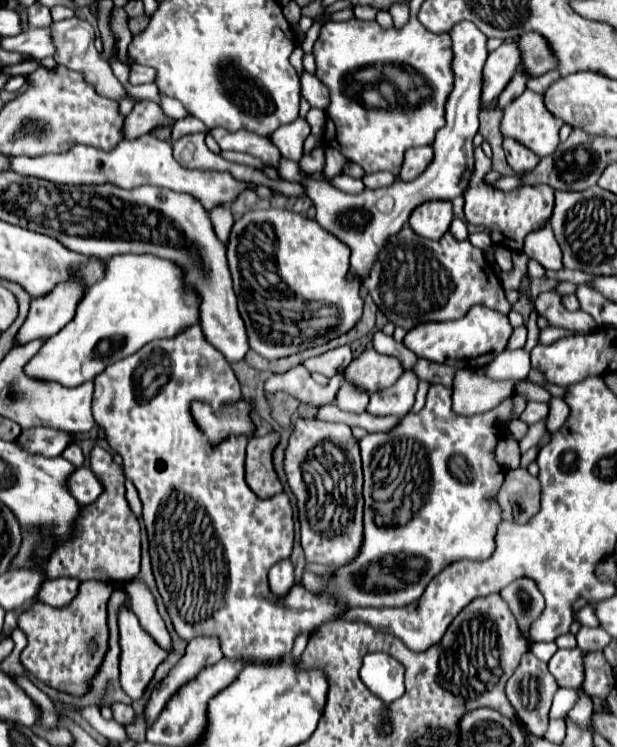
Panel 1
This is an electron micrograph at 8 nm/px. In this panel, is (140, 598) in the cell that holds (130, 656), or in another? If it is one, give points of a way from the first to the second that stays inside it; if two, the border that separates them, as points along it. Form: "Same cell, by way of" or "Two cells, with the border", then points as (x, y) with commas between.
Two cells, with the border (128, 601), (135, 616), (139, 619), (143, 630), (148, 632), (155, 639), (155, 642), (158, 642), (159, 646), (162, 646), (167, 651)

